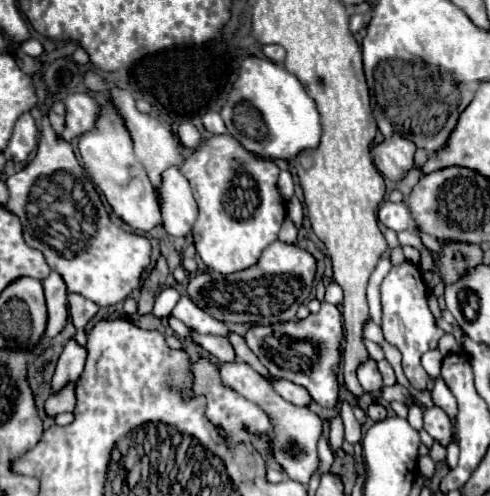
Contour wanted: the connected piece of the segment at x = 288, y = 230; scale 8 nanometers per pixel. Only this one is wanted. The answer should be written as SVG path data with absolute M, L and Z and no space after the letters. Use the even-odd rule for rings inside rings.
M291 220L281 226L279 240L283 240L285 244L293 244L297 240L297 228L295 228L295 224L291 224Z

